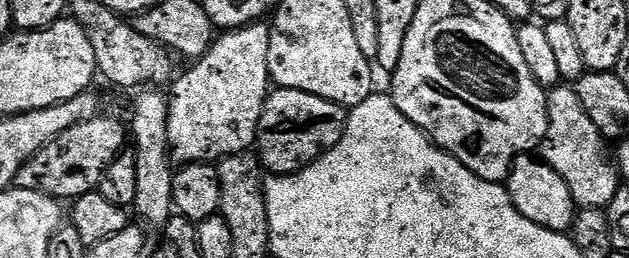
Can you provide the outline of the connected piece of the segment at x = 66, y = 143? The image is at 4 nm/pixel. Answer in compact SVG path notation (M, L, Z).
M98 114L82 124L63 130L46 148L39 150L21 167L17 175L16 187L35 190L47 194L58 201L76 201L78 196L94 191L100 185L103 174L120 152L127 148L127 128L113 116Z

